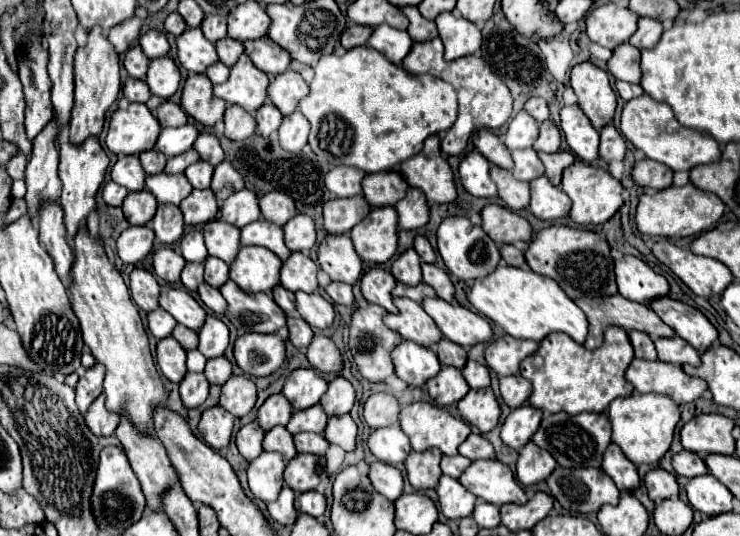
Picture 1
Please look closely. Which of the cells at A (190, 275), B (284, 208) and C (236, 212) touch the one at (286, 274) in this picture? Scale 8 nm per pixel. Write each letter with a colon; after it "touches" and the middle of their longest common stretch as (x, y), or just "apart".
A: apart
B: apart
C: apart

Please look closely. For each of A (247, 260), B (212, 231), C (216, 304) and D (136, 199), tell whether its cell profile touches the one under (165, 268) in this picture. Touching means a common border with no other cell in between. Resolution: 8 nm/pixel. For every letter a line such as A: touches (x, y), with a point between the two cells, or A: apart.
A: apart
B: apart
C: apart
D: apart

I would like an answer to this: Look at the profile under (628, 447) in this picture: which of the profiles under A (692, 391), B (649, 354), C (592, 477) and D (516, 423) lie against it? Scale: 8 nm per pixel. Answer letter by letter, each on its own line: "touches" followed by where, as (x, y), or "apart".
A: touches (660, 394)
B: apart
C: apart
D: apart

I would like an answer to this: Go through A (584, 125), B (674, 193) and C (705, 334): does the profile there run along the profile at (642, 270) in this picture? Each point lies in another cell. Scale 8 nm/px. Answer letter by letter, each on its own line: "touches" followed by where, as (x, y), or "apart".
A: apart
B: apart
C: touches (657, 298)

